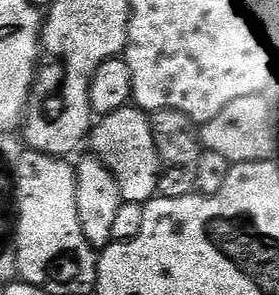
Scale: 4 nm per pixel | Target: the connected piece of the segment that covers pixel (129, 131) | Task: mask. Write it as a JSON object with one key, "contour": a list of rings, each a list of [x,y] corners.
{"contour":[[[133,105],[124,107],[111,114],[105,115],[102,122],[93,127],[88,142],[93,153],[116,176],[116,184],[120,184],[123,202],[150,201],[158,194],[158,179],[162,177],[162,161],[156,152],[156,140],[152,136],[150,118]]]}

